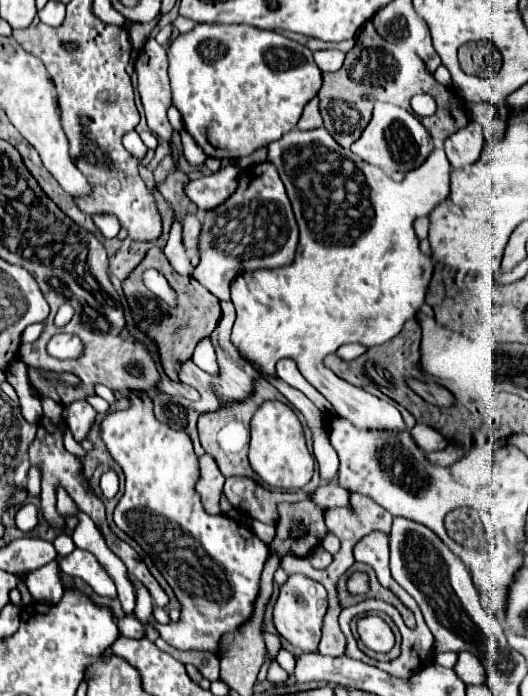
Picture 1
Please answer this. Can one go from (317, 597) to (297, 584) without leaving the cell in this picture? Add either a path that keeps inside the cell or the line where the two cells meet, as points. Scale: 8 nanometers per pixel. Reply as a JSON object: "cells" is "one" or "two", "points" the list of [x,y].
{"cells":"one","points":[[306,595]]}

